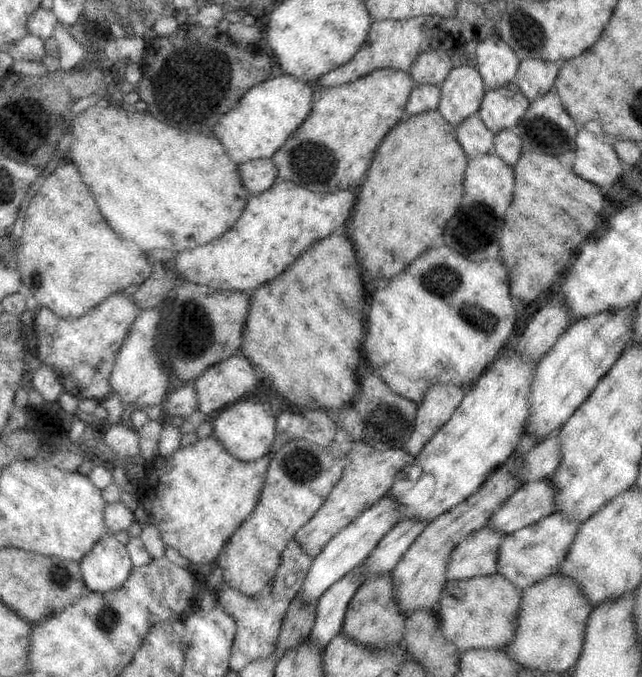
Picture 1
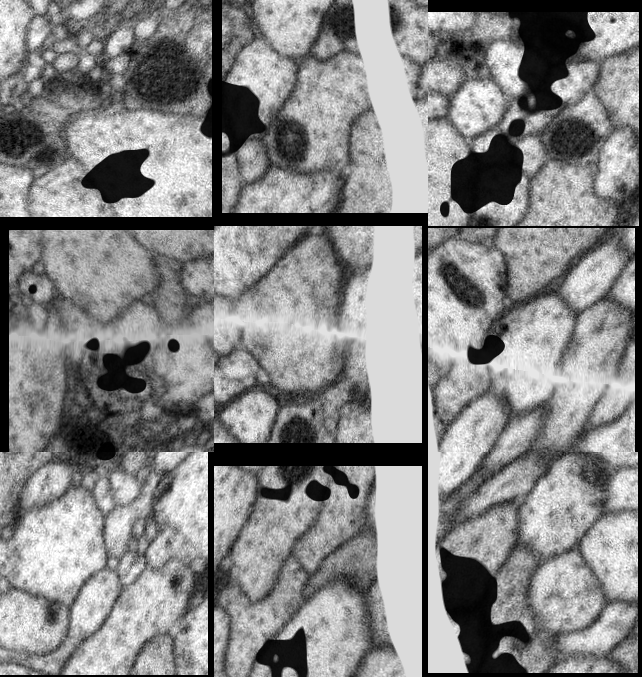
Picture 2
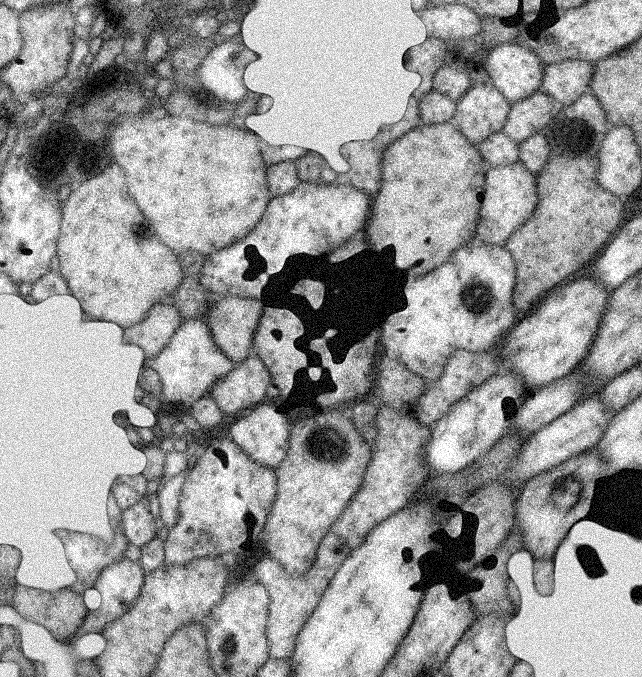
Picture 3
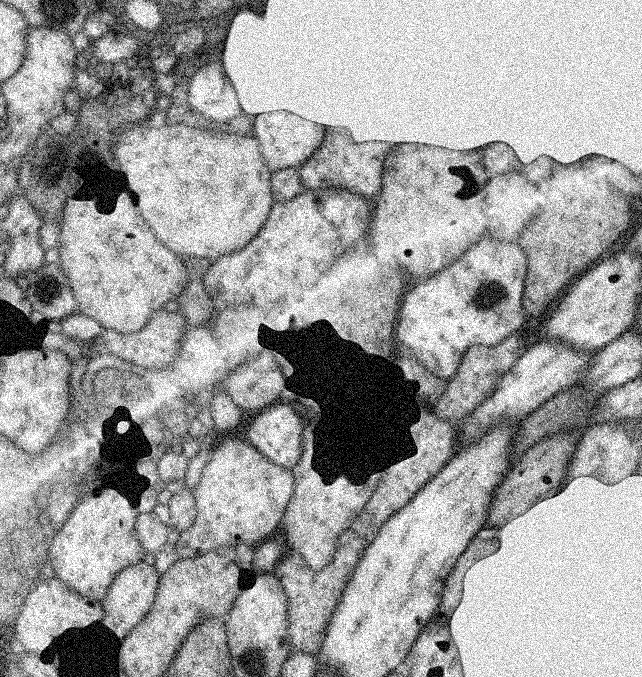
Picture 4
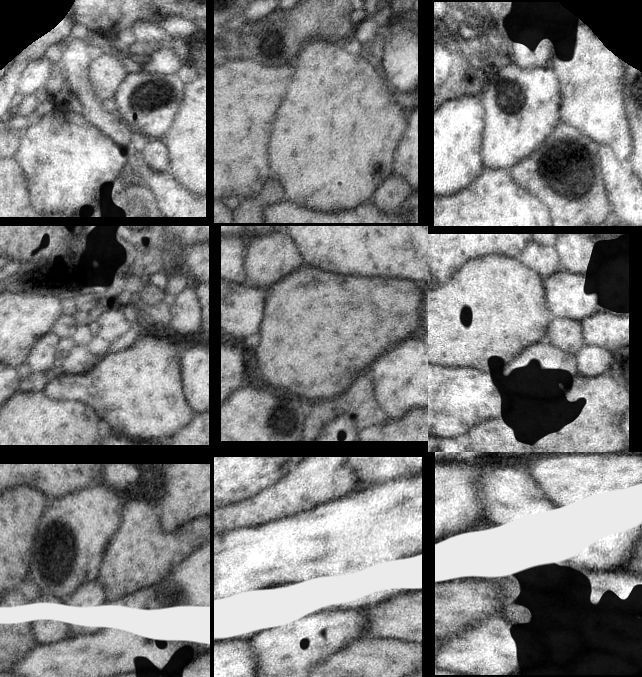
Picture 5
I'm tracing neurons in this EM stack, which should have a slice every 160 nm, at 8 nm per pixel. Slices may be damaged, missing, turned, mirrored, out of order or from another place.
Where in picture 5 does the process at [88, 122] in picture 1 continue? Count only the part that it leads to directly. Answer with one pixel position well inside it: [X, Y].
[334, 140]

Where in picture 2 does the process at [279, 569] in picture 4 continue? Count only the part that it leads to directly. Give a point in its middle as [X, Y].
[252, 625]

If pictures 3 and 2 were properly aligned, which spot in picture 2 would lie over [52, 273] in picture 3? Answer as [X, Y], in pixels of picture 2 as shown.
[39, 262]

